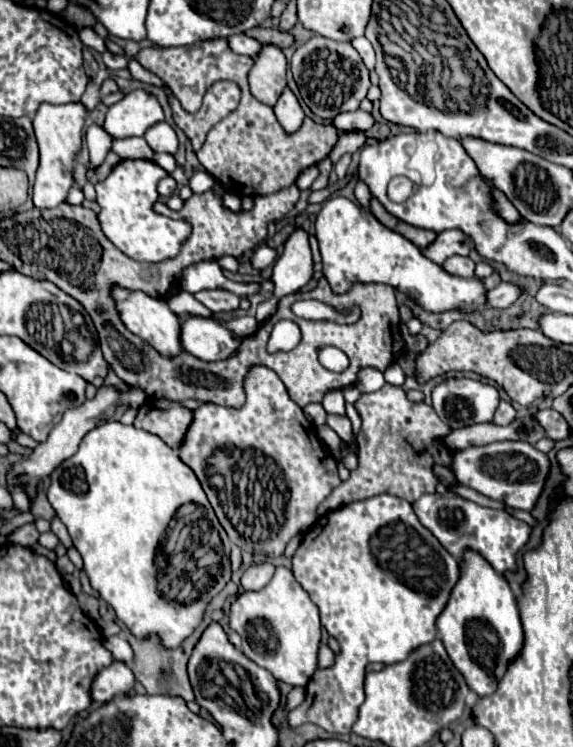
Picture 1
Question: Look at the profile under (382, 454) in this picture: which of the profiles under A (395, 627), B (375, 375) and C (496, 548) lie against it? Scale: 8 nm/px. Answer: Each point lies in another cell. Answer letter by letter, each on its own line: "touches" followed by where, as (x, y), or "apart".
A: touches (369, 498)
B: touches (375, 390)
C: touches (422, 494)

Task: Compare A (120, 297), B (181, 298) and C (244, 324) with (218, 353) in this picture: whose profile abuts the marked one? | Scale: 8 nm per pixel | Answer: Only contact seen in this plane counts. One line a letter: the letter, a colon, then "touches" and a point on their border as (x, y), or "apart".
A: touches (180, 336)
B: touches (200, 316)
C: touches (229, 330)

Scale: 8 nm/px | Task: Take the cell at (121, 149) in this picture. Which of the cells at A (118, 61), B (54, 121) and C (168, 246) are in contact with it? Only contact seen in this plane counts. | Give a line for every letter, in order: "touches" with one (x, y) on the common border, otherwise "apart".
A: apart
B: apart
C: touches (137, 158)

